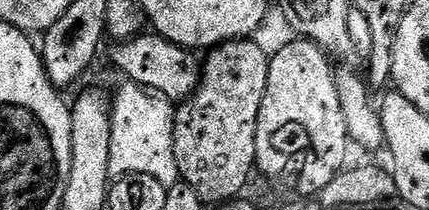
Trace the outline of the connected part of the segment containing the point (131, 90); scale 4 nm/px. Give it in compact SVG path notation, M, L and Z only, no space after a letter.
M125 80L124 86L113 96L110 101L112 110L112 126L110 127L110 175L112 178L125 177L126 175L151 175L158 179L158 183L170 186L180 180L178 163L174 159L174 105L165 101L159 95L153 95L149 90Z

